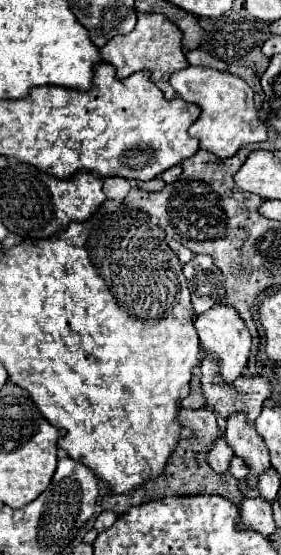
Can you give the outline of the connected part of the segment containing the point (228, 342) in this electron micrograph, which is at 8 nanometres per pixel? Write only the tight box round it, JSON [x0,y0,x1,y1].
[194,304,252,382]

